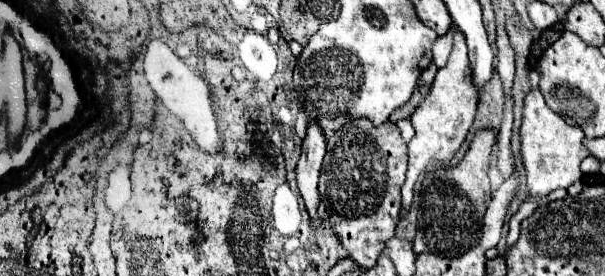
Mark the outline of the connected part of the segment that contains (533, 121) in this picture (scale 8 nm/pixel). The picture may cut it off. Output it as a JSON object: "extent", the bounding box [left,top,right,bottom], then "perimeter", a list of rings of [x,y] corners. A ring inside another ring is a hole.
{"extent":[506,89,589,250],"perimeter":[[[531,89],[525,95],[523,121],[521,121],[519,135],[521,135],[521,161],[523,161],[525,175],[527,175],[527,193],[529,195],[527,195],[527,201],[521,203],[519,211],[508,222],[506,250],[509,250],[519,238],[519,223],[539,207],[539,201],[543,197],[547,197],[553,189],[559,189],[559,187],[567,189],[569,185],[573,185],[575,181],[579,181],[583,177],[579,163],[589,155],[589,153],[585,153],[585,149],[581,149],[581,139],[583,139],[581,129],[567,125],[555,111],[551,111],[539,89]]]}

